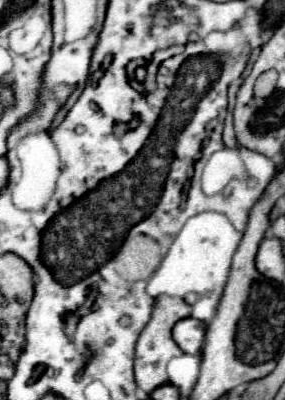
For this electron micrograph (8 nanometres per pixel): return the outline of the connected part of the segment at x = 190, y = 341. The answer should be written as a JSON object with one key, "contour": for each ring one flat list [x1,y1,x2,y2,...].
{"contour":[[183,318,173,328,173,340,179,344,179,348,187,354,199,354,203,336,205,336,205,324,195,318]]}

